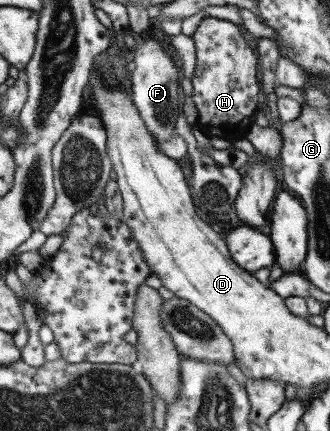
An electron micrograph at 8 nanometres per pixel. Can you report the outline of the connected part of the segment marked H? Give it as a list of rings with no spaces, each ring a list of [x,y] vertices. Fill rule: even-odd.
[[[204,17],[192,36],[196,48],[196,67],[192,78],[192,99],[198,110],[196,125],[199,130],[208,137],[224,138],[231,144],[240,138],[246,138],[246,132],[254,124],[255,115],[260,110],[258,104],[261,83],[258,82],[259,60],[254,55],[254,49],[250,48],[240,32],[240,28],[229,22],[215,17]]]

